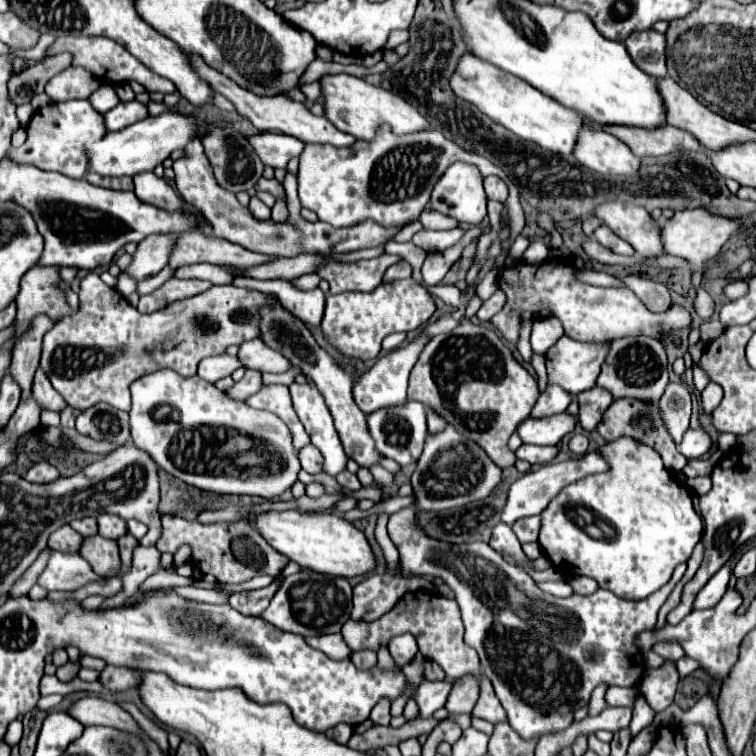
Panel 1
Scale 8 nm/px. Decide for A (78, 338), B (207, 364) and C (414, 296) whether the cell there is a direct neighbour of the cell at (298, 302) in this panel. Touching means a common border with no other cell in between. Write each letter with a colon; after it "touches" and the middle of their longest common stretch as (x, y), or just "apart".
A: touches (254, 290)
B: apart
C: touches (323, 309)

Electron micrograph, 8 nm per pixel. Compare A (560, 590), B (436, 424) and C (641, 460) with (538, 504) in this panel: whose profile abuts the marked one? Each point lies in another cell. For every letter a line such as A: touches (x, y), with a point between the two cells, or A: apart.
A: apart
B: apart
C: touches (580, 479)

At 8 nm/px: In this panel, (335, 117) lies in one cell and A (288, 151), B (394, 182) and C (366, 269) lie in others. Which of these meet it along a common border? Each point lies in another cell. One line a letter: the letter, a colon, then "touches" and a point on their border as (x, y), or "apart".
A: apart
B: touches (393, 133)
C: apart

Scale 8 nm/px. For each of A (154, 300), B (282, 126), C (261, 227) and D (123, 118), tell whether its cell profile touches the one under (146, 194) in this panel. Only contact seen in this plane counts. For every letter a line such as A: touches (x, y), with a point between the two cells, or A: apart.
A: apart
B: apart
C: touches (180, 195)
D: apart

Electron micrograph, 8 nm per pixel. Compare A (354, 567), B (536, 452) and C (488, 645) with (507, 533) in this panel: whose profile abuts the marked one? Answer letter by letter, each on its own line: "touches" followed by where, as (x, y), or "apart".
A: apart
B: apart
C: touches (492, 547)

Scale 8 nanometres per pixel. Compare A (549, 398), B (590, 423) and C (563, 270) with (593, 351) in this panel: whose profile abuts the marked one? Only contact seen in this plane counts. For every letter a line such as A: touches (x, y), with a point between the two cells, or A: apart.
A: touches (562, 388)
B: touches (585, 390)
C: touches (585, 341)

